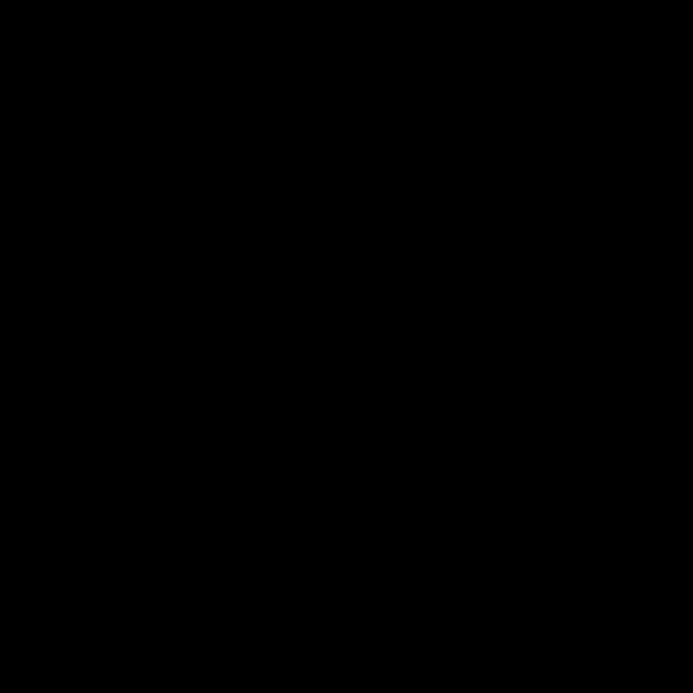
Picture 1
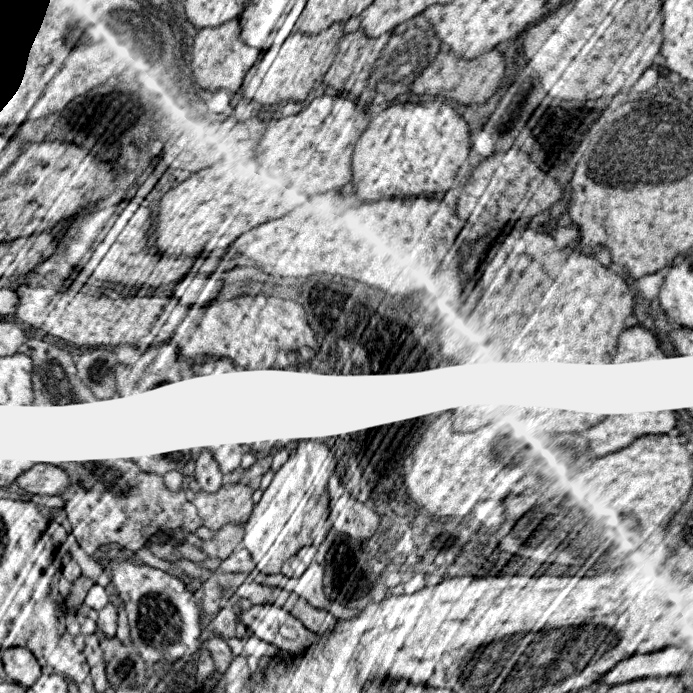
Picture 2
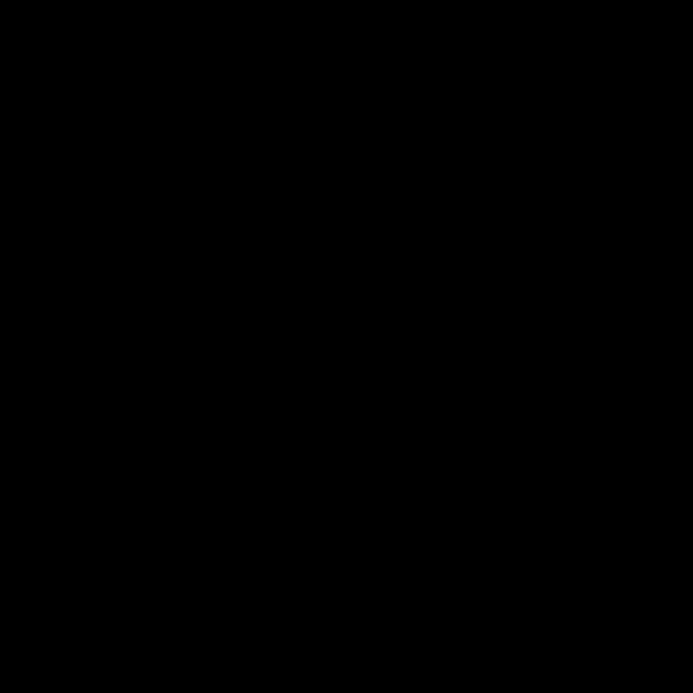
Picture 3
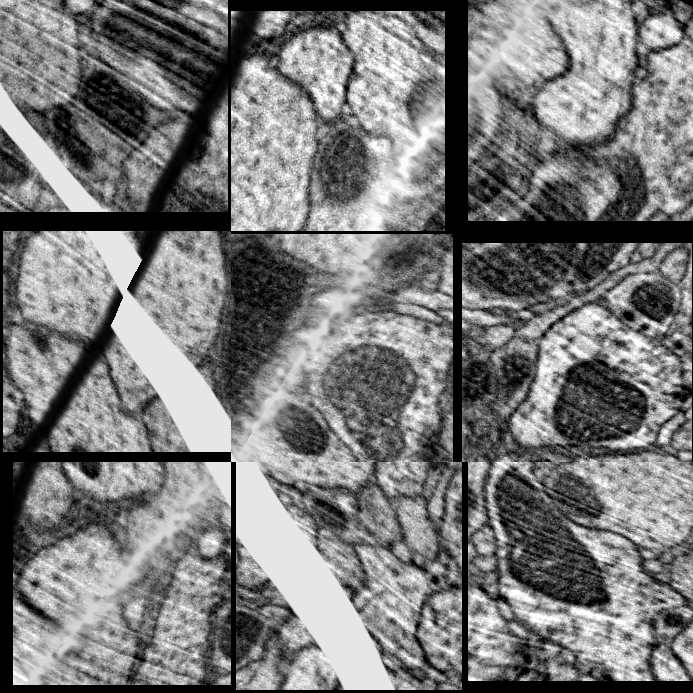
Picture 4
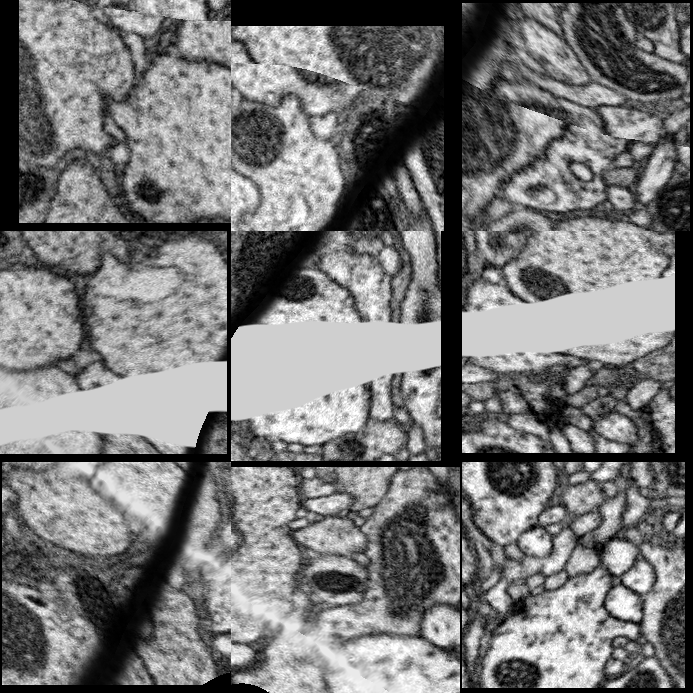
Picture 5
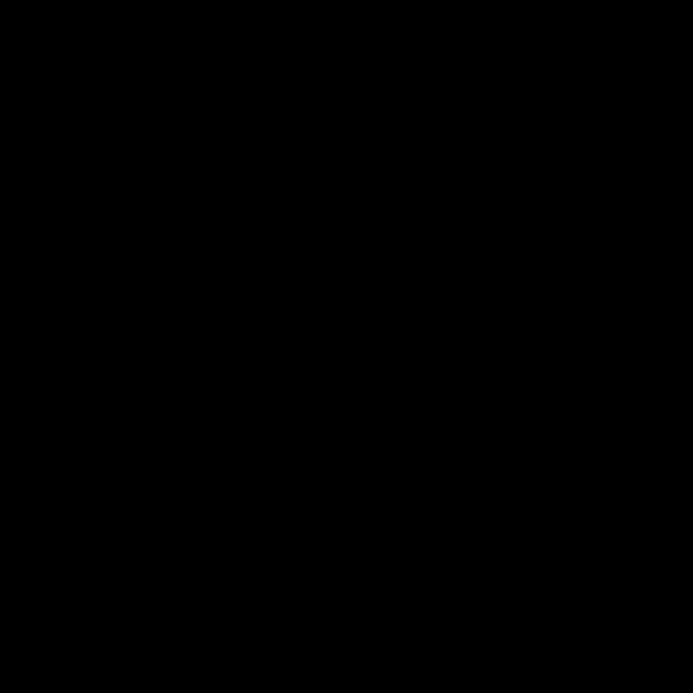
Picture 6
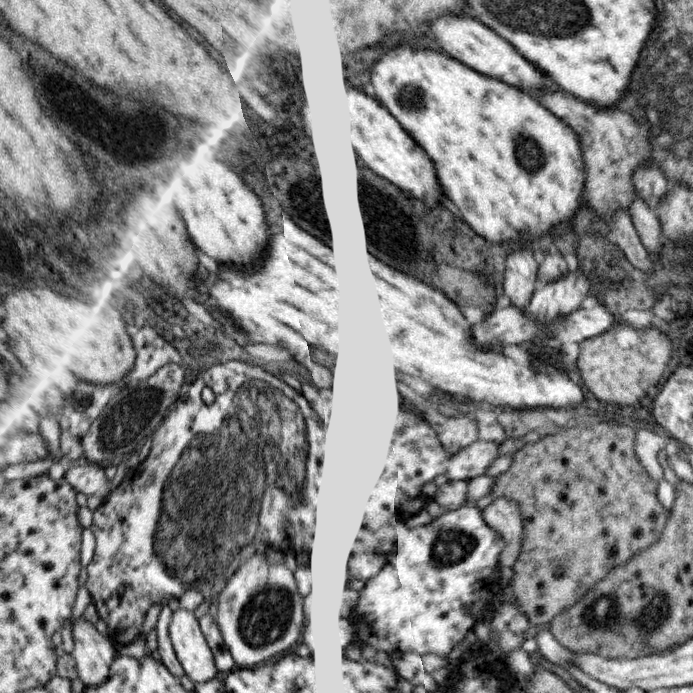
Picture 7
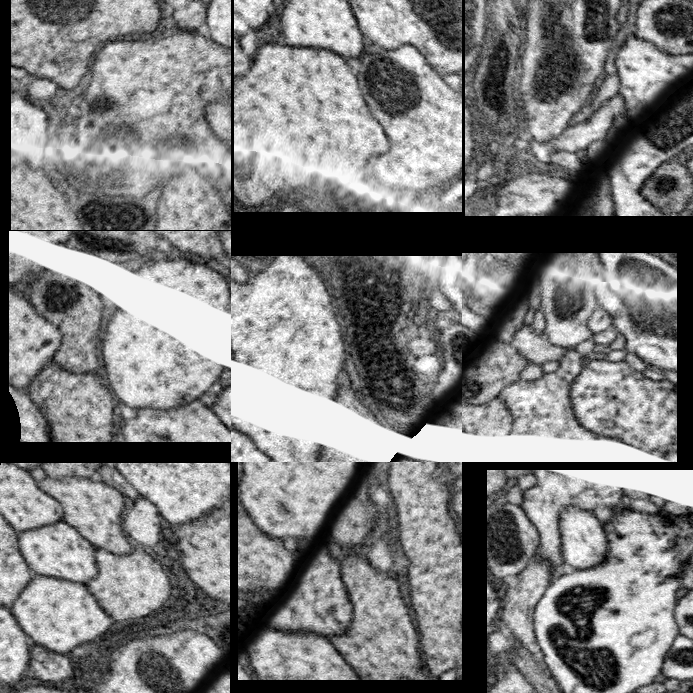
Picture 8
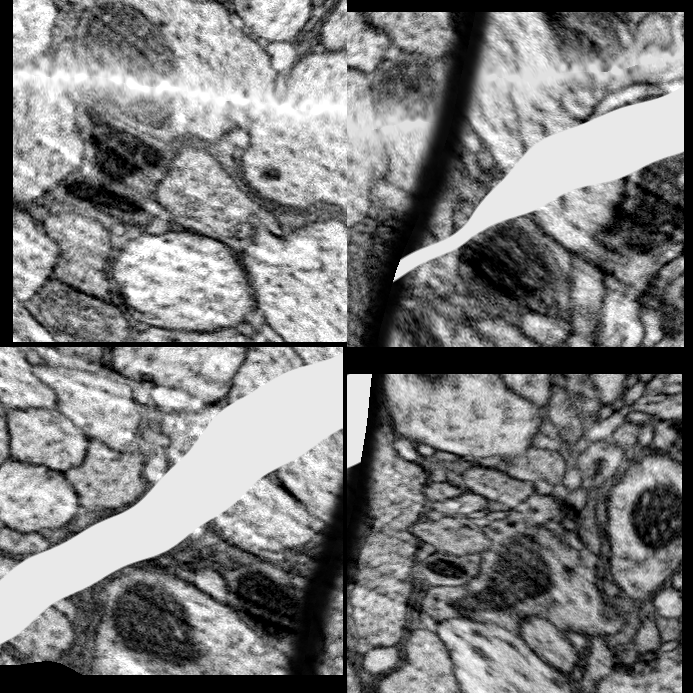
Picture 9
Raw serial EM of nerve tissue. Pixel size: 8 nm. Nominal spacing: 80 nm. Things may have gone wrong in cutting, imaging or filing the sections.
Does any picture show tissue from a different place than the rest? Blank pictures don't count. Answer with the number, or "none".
7

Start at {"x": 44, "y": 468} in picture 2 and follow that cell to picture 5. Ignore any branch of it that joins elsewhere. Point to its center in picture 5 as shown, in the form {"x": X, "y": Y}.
{"x": 448, "y": 628}

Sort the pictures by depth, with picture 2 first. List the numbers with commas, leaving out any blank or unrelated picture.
2, 9, 5, 8, 4

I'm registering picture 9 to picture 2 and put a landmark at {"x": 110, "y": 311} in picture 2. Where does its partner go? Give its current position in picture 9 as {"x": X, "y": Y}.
{"x": 379, "y": 569}

